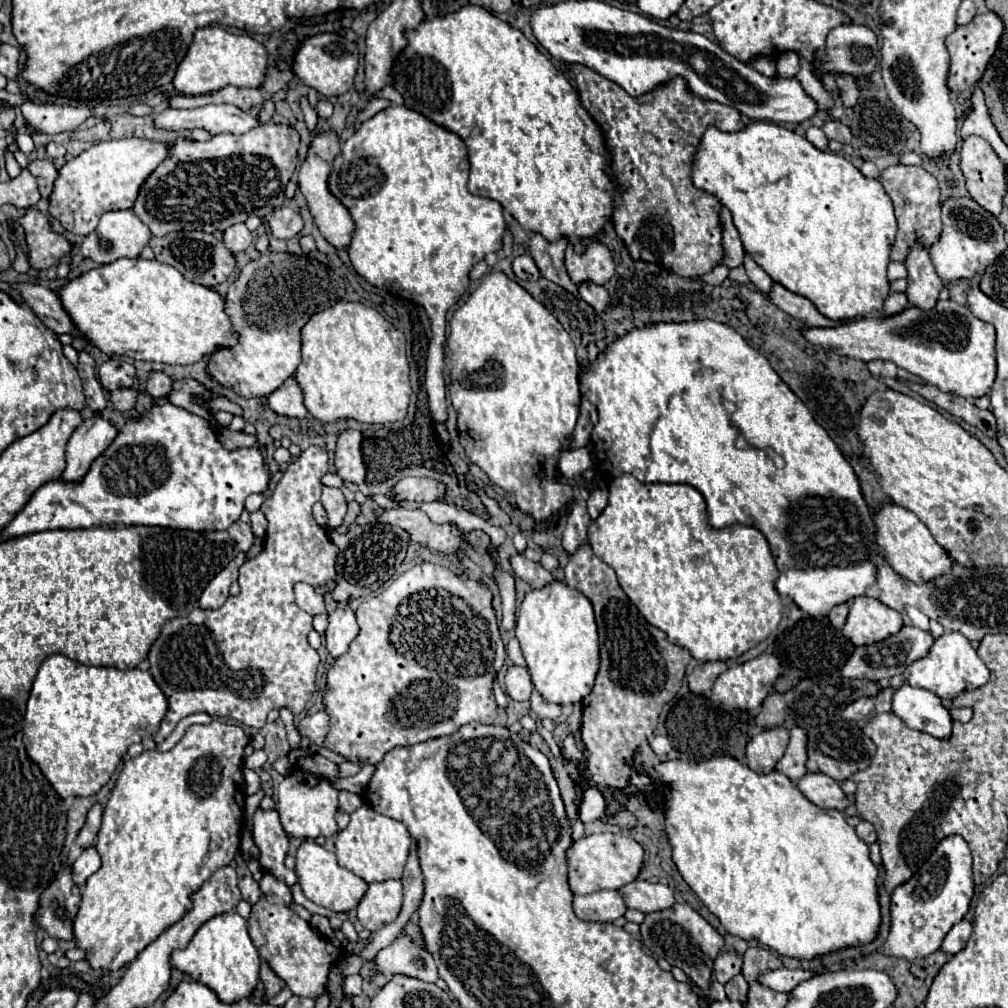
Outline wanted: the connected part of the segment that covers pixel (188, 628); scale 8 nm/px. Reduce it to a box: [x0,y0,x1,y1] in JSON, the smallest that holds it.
[148,446,336,742]

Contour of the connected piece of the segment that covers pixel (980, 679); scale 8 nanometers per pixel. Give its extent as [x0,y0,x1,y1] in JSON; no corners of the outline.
[908,632,990,700]

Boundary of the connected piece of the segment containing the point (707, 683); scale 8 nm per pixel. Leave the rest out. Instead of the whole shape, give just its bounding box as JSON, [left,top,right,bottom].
[688,660,726,696]

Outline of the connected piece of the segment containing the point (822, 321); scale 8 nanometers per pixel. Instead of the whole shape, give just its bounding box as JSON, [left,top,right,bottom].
[770,284,844,328]

